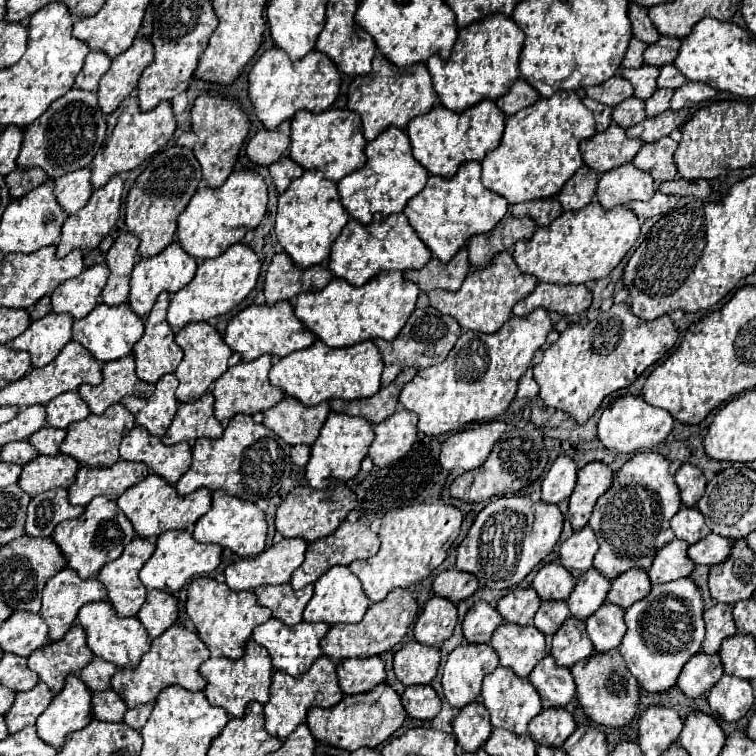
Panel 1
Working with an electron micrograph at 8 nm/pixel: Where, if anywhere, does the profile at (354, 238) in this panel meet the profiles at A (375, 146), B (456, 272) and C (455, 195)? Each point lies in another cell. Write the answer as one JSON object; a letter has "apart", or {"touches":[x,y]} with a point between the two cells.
{"A":{"touches":[373,216]},"B":{"touches":[420,267]},"C":{"touches":[416,233]}}

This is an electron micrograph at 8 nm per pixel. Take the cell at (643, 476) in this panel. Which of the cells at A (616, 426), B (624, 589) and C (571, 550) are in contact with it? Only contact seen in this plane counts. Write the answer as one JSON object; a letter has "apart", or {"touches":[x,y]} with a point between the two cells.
{"A":{"touches":[643,451]},"B":{"touches":[628,569]},"C":{"touches":[596,540]}}

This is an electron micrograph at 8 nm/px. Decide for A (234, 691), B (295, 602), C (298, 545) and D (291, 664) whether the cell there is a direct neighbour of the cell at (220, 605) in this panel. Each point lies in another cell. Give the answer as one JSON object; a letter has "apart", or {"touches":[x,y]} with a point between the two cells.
{"A":{"touches":[242,653]},"B":{"touches":[261,604]},"C":{"touches":[237,590]},"D":{"touches":[258,625]}}

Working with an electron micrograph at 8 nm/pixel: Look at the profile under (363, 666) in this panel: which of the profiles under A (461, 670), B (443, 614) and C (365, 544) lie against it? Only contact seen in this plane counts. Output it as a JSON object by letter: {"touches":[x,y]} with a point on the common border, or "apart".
{"A":"apart","B":"apart","C":"apart"}

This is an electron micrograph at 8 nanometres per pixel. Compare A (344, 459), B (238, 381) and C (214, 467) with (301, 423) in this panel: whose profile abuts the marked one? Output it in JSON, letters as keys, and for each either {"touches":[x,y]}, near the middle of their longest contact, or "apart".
{"A":{"touches":[321,428]},"B":{"touches":[276,403]},"C":{"touches":[276,434]}}

